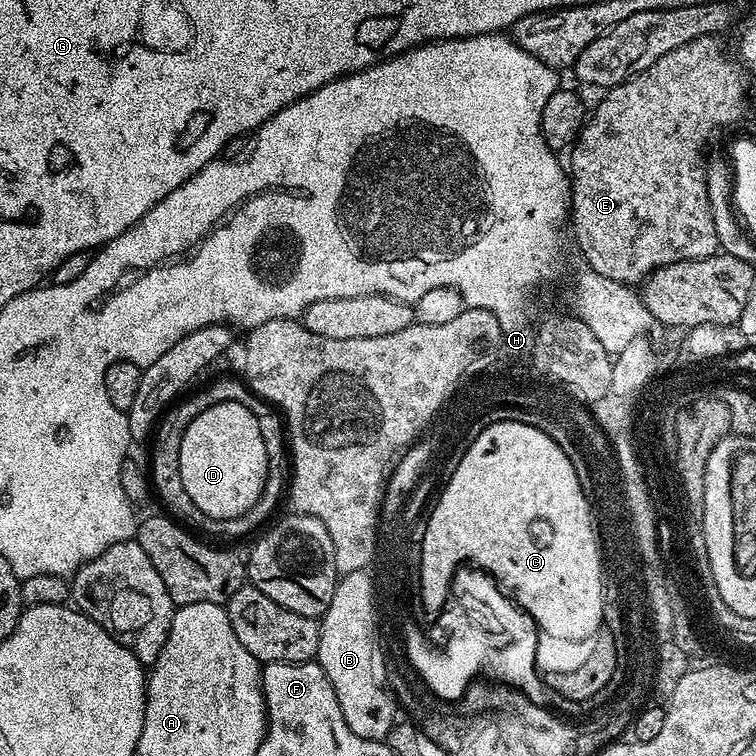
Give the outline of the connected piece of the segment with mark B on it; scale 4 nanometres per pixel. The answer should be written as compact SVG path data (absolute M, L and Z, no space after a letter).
M345 572L337 579L334 598L330 598L330 606L318 620L320 637L314 660L326 678L330 678L334 694L338 694L338 706L342 706L346 726L350 726L358 738L387 741L390 730L398 723L398 701L383 685L383 677L380 676L380 655L374 650L372 635L370 597L365 576L351 576Z

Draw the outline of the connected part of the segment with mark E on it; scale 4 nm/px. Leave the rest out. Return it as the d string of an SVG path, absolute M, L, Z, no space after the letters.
M699 36L696 40L686 42L678 46L678 50L670 50L654 66L642 70L636 76L622 81L618 86L607 89L596 108L596 113L591 113L590 119L581 128L575 144L570 149L572 155L572 168L570 164L570 224L572 220L572 232L576 235L576 244L584 255L584 260L589 269L602 278L610 278L619 284L629 286L639 285L648 279L648 275L655 268L661 268L674 262L683 260L697 260L707 256L717 255L720 243L714 234L714 218L710 214L710 202L706 194L706 178L704 169L706 167L705 157L700 157L700 151L704 148L704 139L711 134L715 128L723 124L736 124L744 116L744 99L748 96L748 88L744 85L744 72L739 68L741 65L735 59L727 60L724 52L720 49L719 39L716 36Z

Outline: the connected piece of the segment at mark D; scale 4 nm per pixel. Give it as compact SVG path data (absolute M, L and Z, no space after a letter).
M238 402L207 405L186 426L180 439L178 462L182 486L186 486L186 494L190 494L202 514L215 520L246 514L258 502L268 477L266 442L262 442L255 411Z

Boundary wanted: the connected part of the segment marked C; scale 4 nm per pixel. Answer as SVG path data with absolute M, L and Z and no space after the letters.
M499 420L497 424L479 429L470 450L466 450L462 462L458 462L458 470L454 470L446 490L434 506L428 519L424 541L421 544L420 577L424 580L432 578L433 589L439 592L452 584L452 575L465 562L472 566L486 566L486 570L490 570L490 574L496 579L496 583L500 585L501 589L520 608L532 616L537 628L546 630L546 634L554 634L555 637L586 640L596 635L596 631L600 629L603 621L603 562L600 543L588 495L579 485L574 466L571 465L567 454L558 446L558 442L554 442L554 438L542 434L542 430L529 424L513 420Z

